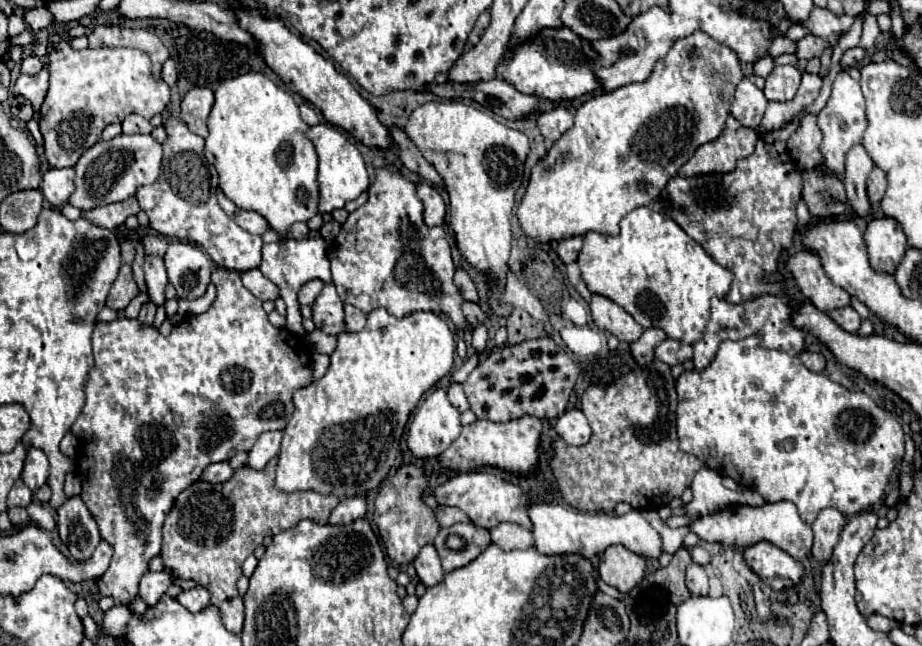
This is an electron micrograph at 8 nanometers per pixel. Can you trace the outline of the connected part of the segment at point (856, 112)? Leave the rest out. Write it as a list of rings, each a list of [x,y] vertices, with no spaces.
[[[842,70],[832,84],[832,94],[828,98],[828,104],[818,112],[818,128],[824,134],[824,140],[820,146],[824,156],[824,166],[840,174],[840,178],[844,176],[844,156],[854,144],[862,142],[862,134],[866,126],[868,126],[868,120],[864,114],[864,96],[862,96],[860,84],[852,80],[846,70]]]

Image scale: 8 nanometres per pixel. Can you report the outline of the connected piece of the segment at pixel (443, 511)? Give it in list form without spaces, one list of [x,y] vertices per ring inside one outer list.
[[[438,506],[436,510],[434,510],[434,516],[436,516],[436,522],[440,524],[440,528],[446,528],[446,526],[452,526],[452,524],[456,524],[456,522],[470,522],[468,520],[468,516],[462,512],[462,510],[458,510],[458,508],[450,508],[450,506]]]

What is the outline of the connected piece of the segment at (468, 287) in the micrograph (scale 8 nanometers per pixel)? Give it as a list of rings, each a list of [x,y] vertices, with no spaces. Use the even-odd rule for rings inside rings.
[[[456,270],[454,284],[456,284],[456,288],[460,290],[460,294],[462,294],[466,300],[470,300],[470,302],[478,302],[478,290],[476,290],[474,282],[470,280],[470,276],[468,276],[464,270]]]

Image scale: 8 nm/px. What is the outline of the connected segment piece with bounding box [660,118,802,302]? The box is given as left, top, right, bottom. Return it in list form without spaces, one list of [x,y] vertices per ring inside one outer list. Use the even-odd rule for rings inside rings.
[[[798,118],[790,122],[786,128],[762,134],[756,144],[756,150],[758,152],[762,150],[762,160],[760,154],[754,152],[749,157],[739,160],[734,172],[728,174],[700,174],[692,178],[674,176],[660,194],[662,210],[670,214],[682,226],[682,230],[690,238],[694,238],[708,254],[712,254],[712,258],[716,258],[722,266],[728,266],[728,270],[734,272],[736,284],[730,286],[730,292],[726,296],[728,302],[744,302],[760,294],[782,294],[786,288],[786,278],[778,272],[778,258],[782,250],[792,248],[794,234],[796,234],[796,204],[800,202],[802,178],[800,178],[800,168],[796,166],[796,162],[792,160],[786,148],[786,140],[796,130],[796,126],[798,126]],[[760,232],[766,232],[774,242],[774,250],[768,256],[760,256],[752,248],[754,238]]]

